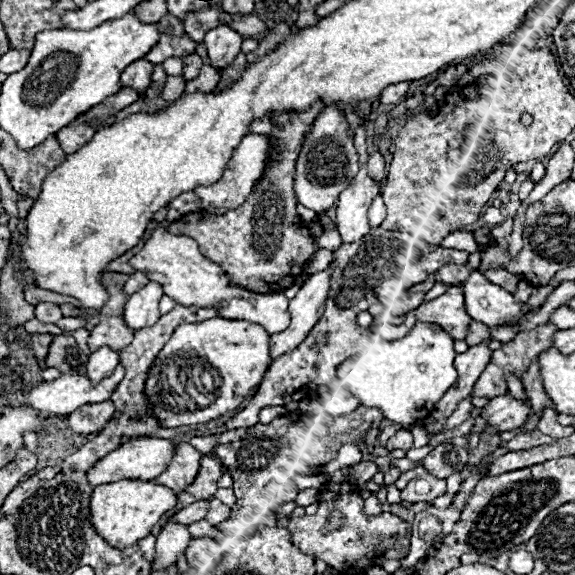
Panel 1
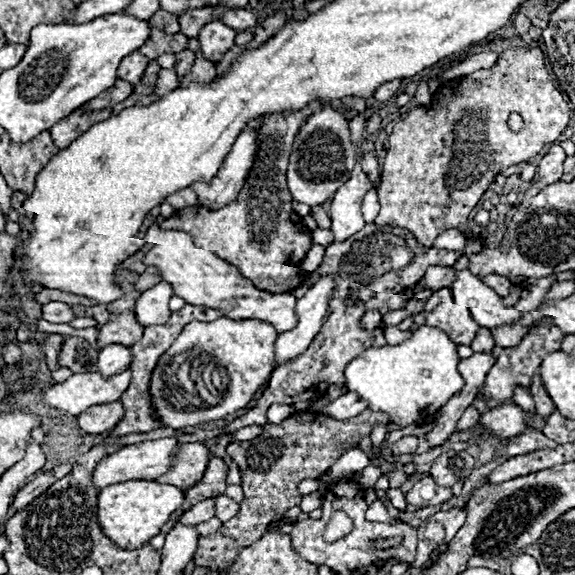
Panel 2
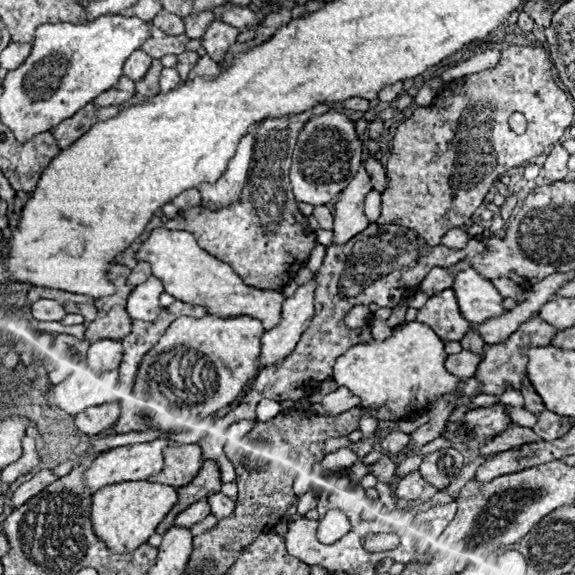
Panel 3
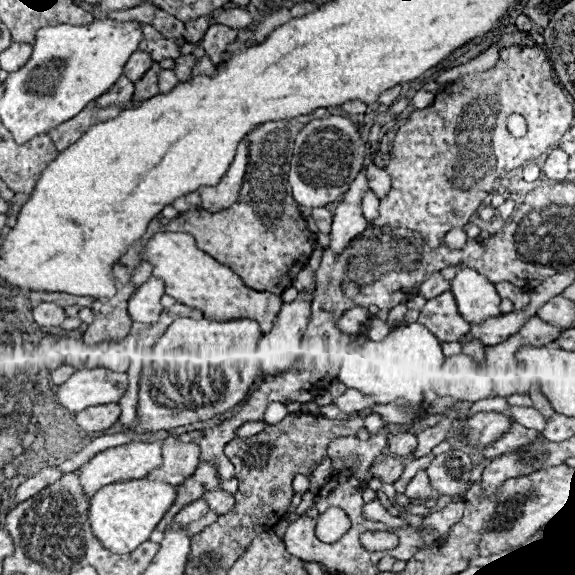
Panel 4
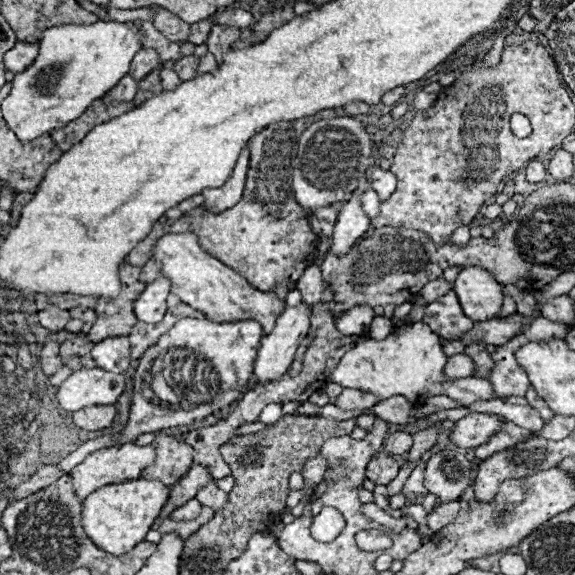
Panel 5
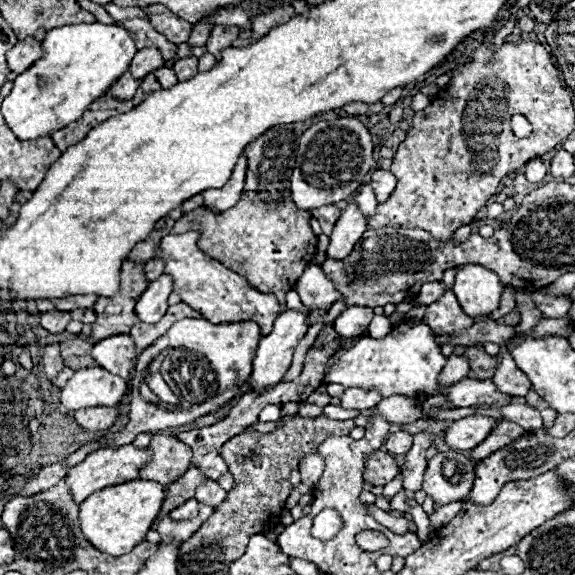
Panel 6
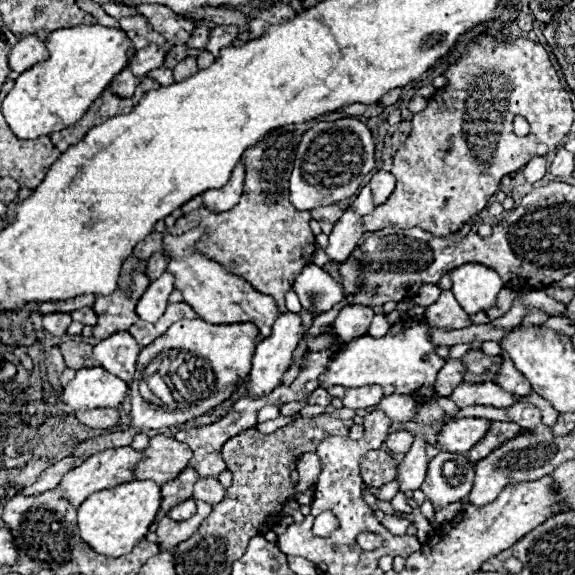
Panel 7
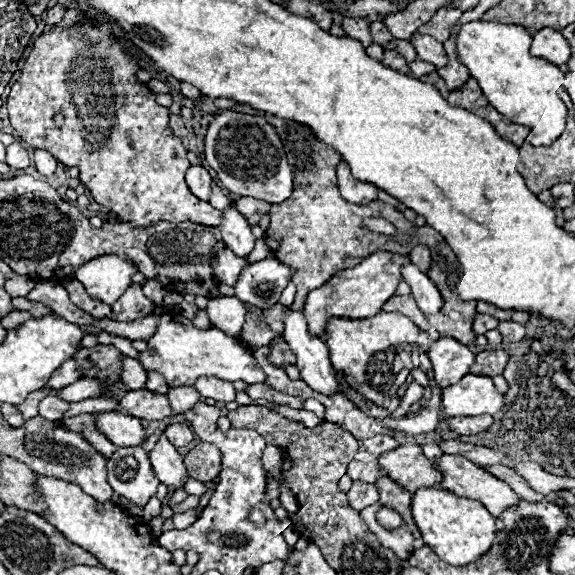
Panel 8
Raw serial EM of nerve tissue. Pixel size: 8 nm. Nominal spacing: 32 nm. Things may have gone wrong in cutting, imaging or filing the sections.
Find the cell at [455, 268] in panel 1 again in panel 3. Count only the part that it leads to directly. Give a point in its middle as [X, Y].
[438, 279]

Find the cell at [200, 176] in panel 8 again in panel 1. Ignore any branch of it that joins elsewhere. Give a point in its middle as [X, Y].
[376, 161]

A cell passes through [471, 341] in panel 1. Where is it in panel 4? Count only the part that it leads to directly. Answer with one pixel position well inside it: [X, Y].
[476, 348]

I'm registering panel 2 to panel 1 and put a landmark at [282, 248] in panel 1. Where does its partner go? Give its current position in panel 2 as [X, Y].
[277, 243]

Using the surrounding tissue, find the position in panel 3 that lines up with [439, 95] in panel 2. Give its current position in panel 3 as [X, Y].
[442, 95]

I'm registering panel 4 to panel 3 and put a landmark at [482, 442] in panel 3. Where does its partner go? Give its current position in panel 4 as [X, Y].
[490, 444]

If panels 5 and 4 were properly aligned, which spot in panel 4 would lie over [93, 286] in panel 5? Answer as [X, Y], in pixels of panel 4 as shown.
[89, 286]

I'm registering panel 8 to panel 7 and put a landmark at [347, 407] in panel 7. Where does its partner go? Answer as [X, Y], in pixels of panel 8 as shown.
[232, 400]

